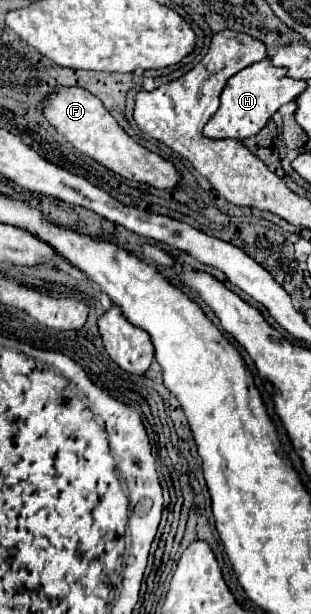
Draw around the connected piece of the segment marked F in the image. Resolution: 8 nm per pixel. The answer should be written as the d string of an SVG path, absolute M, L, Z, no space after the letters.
M60 88L54 90L48 100L44 100L44 116L48 122L66 136L70 144L74 144L82 154L88 154L90 158L98 160L102 166L112 170L114 174L120 174L134 182L144 182L148 186L160 188L160 190L176 190L180 184L180 172L176 166L162 156L146 150L138 142L134 142L114 120L114 116L102 106L102 102L82 88Z

